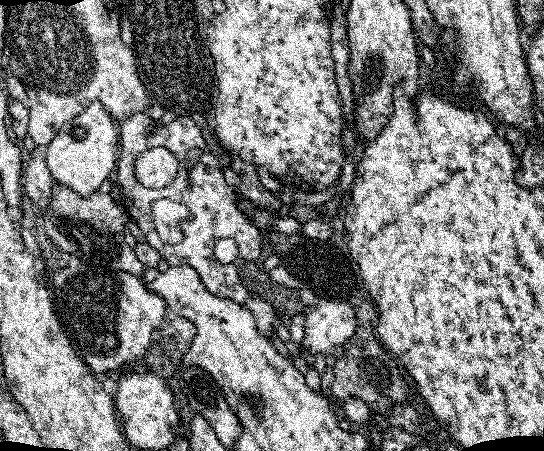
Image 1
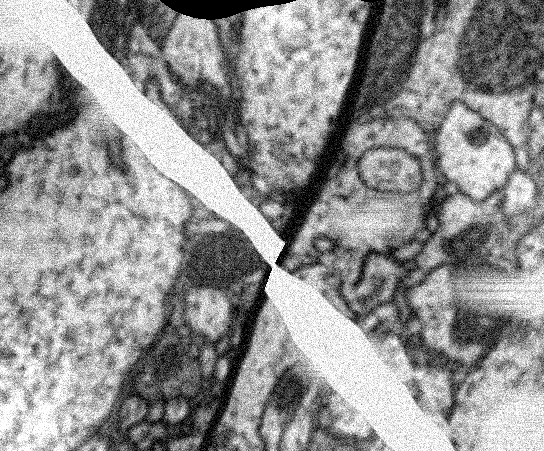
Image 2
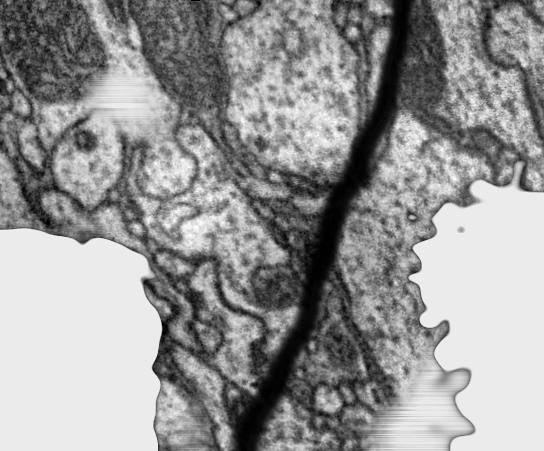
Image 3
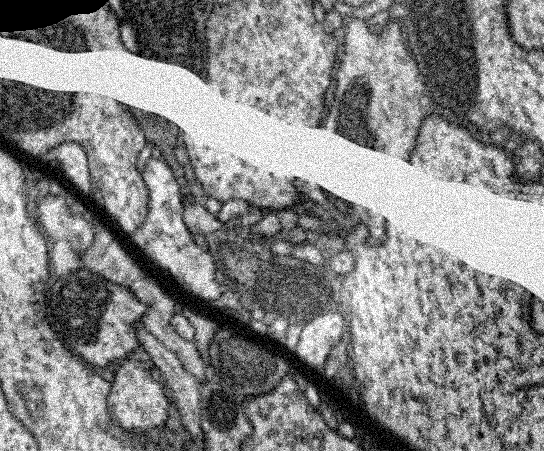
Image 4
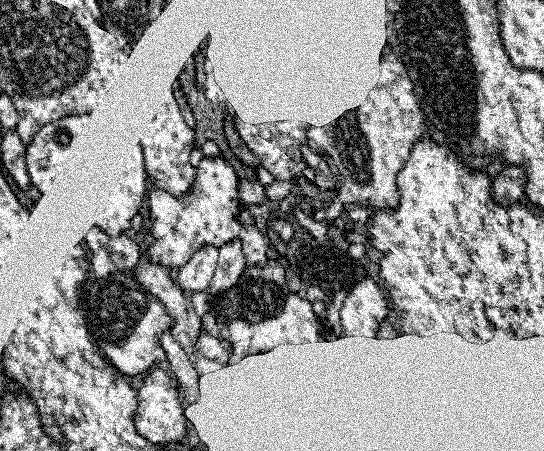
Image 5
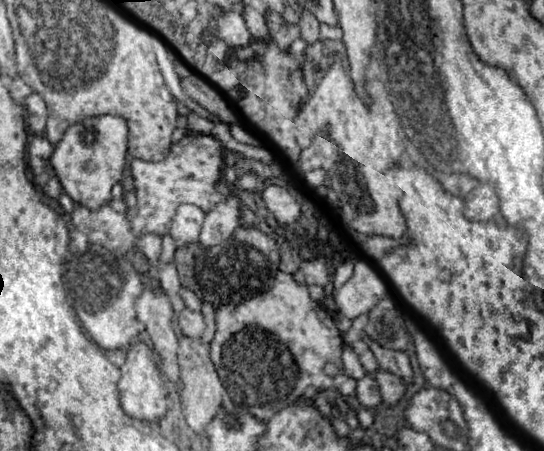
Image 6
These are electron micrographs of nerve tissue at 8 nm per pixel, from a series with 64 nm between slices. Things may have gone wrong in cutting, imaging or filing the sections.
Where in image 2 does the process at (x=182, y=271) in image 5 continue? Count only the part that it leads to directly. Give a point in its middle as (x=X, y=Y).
(x=404, y=254)

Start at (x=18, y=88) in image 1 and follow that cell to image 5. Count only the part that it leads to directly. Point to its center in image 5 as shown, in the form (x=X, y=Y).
(x=6, y=112)

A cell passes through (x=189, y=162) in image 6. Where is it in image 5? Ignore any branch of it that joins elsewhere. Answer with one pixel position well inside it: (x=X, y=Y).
(x=212, y=213)

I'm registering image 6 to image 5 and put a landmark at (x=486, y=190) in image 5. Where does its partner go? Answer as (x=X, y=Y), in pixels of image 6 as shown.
(x=465, y=202)

